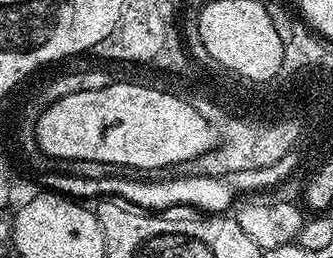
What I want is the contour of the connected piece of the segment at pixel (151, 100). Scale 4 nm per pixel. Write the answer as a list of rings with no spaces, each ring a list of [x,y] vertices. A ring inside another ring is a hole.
[[[114,81],[107,89],[95,89],[83,93],[67,93],[51,106],[40,112],[35,119],[37,141],[50,160],[97,161],[110,163],[120,169],[138,167],[141,171],[157,171],[160,167],[173,167],[176,163],[186,165],[215,146],[212,125],[203,119],[187,98],[180,99],[169,91],[157,87],[144,87],[141,83]]]

